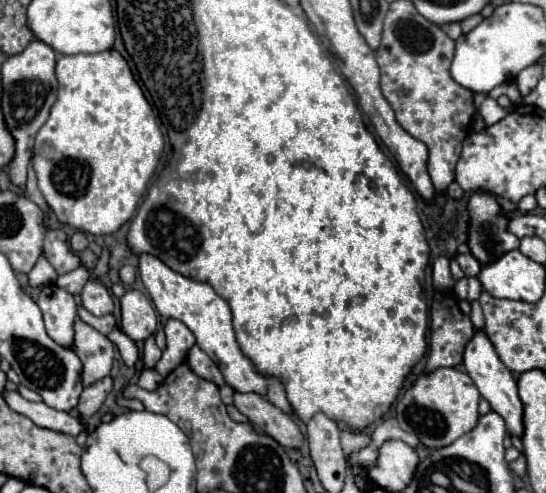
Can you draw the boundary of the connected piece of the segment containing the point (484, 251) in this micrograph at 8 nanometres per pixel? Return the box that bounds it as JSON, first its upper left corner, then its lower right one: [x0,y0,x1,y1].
[467,194,519,264]

